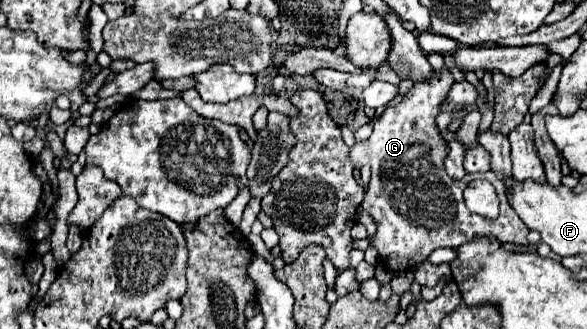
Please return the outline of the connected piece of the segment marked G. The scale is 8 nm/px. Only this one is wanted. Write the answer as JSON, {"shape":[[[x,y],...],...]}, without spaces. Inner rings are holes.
{"shape":[[[439,70],[429,82],[415,84],[403,96],[401,104],[389,106],[379,118],[371,120],[371,126],[373,126],[371,138],[367,142],[357,142],[351,148],[351,162],[355,170],[363,166],[371,166],[371,180],[365,188],[365,198],[361,204],[373,216],[377,224],[377,232],[375,236],[369,238],[369,244],[377,248],[379,260],[383,262],[383,266],[391,268],[395,274],[415,270],[437,248],[457,248],[465,244],[467,240],[473,240],[475,236],[493,236],[499,242],[511,242],[519,246],[529,244],[525,238],[529,234],[529,228],[523,224],[523,220],[519,220],[519,216],[515,216],[515,212],[511,212],[511,204],[507,204],[505,186],[499,184],[495,174],[483,174],[483,176],[467,174],[463,180],[451,180],[443,168],[443,160],[447,158],[447,140],[439,132],[437,116],[441,114],[441,106],[443,106],[443,100],[447,100],[447,92],[451,90],[451,84],[453,84],[453,76],[449,72],[439,72]],[[477,178],[489,180],[497,190],[497,196],[501,200],[501,212],[495,220],[487,220],[479,214],[473,214],[465,206],[463,190],[469,182]]]}

